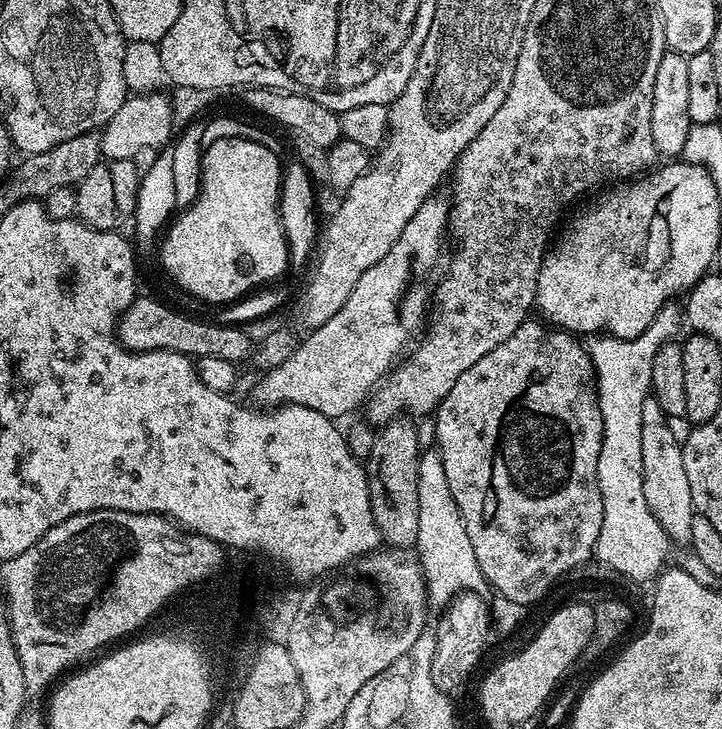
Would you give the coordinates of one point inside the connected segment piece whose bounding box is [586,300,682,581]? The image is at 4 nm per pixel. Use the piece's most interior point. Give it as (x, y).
(632, 542)

